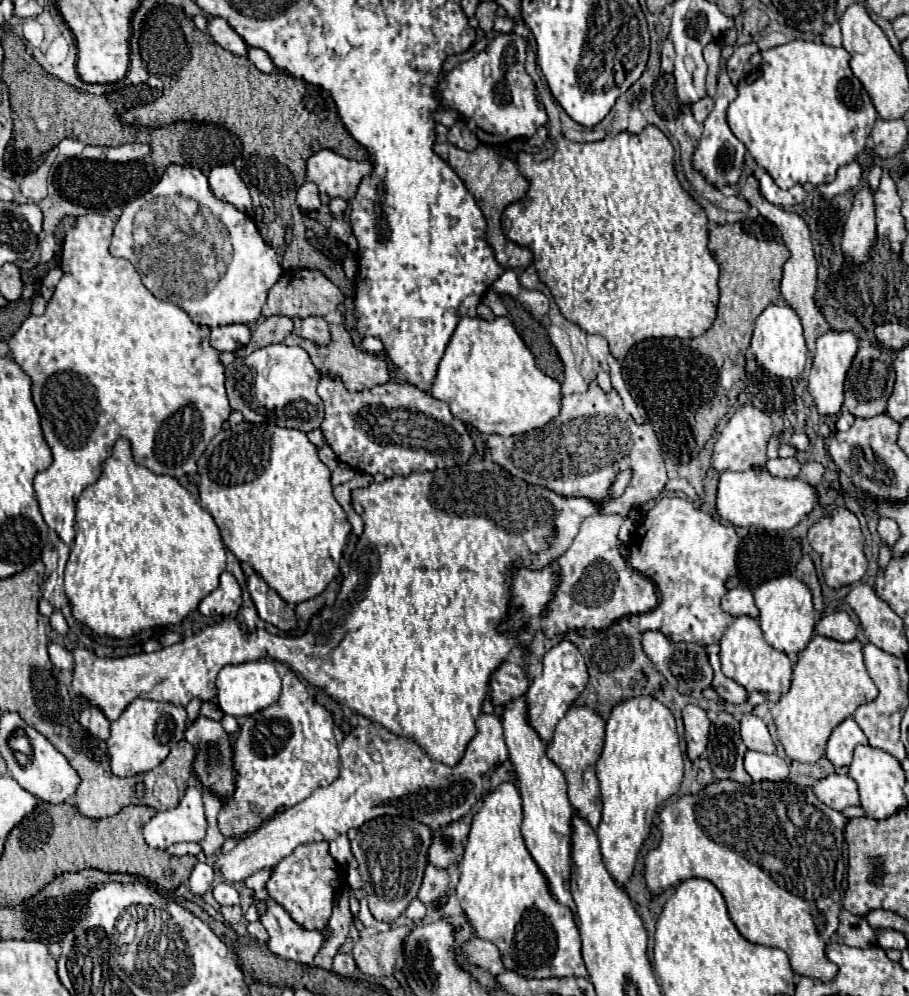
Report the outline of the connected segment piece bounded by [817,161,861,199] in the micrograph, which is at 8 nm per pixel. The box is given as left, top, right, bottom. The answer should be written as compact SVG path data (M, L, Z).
M857 161L841 167L837 171L837 177L833 183L827 183L827 185L819 185L819 193L825 197L825 199L833 199L841 193L847 193L849 189L855 189L861 181L861 167Z

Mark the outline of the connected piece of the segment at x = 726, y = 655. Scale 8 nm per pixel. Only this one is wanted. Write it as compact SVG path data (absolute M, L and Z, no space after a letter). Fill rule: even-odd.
M737 617L731 627L721 637L721 669L723 673L745 687L747 691L761 691L761 693L785 693L791 683L791 661L785 653L775 651L767 641L763 639L763 631L759 627L759 621L753 617Z

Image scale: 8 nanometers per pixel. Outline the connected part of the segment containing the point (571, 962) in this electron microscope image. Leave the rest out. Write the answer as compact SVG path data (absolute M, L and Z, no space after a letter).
M501 783L495 791L487 793L473 815L469 841L461 861L461 877L455 887L461 909L471 921L475 935L497 945L505 969L519 973L529 979L547 979L547 977L587 977L587 969L581 957L581 939L575 925L573 913L557 903L547 887L545 877L541 875L537 863L529 855L519 825L523 819L521 797L513 783Z

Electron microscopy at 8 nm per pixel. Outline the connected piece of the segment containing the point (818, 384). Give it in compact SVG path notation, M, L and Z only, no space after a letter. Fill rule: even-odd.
M829 331L827 335L821 335L817 339L817 349L813 355L813 367L809 371L809 383L807 383L807 391L813 397L819 415L827 417L827 415L837 415L841 411L843 405L843 381L845 381L845 373L853 361L857 353L857 337L849 331L845 333L837 333L837 331Z

